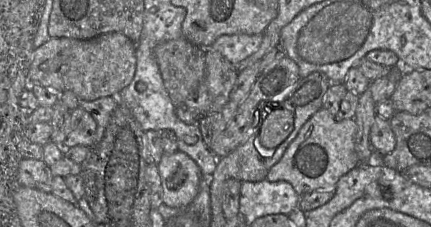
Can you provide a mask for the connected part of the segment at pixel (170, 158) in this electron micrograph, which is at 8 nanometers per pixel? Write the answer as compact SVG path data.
M185 153L163 154L157 164L162 185L162 203L169 207L188 206L198 194L202 173Z

